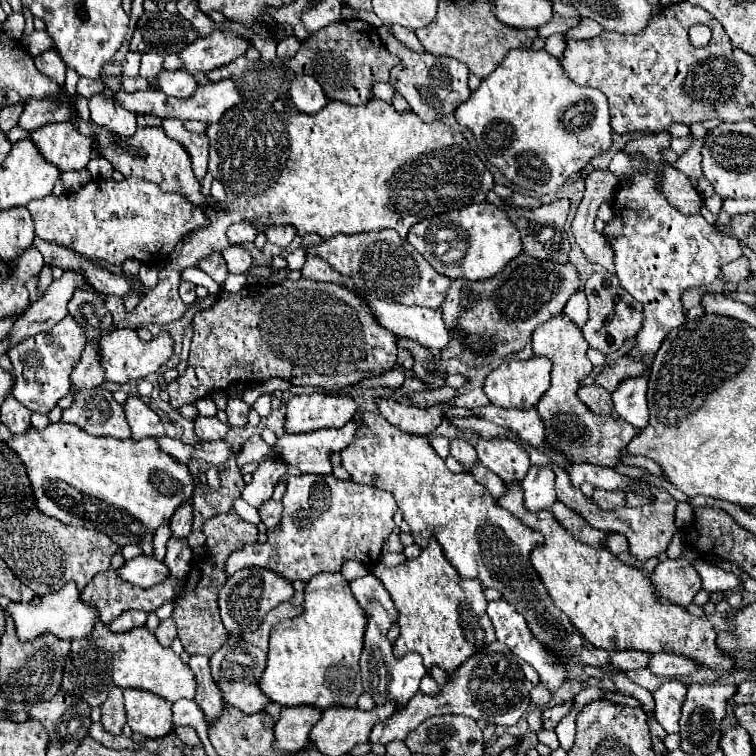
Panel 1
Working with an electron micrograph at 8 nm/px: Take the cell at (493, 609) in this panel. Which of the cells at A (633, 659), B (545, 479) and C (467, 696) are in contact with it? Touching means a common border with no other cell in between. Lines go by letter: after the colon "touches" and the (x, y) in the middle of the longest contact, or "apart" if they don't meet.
A: apart
B: apart
C: touches (521, 658)

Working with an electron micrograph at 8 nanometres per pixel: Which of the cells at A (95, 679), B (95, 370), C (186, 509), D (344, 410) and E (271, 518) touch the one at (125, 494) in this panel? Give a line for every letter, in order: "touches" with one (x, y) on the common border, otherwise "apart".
A: apart
B: apart
C: touches (177, 508)
D: apart
E: apart

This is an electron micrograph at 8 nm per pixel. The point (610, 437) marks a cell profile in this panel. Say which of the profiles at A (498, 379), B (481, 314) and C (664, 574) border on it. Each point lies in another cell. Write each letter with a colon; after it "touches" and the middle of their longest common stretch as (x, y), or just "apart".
A: touches (550, 375)
B: touches (541, 324)
C: apart

